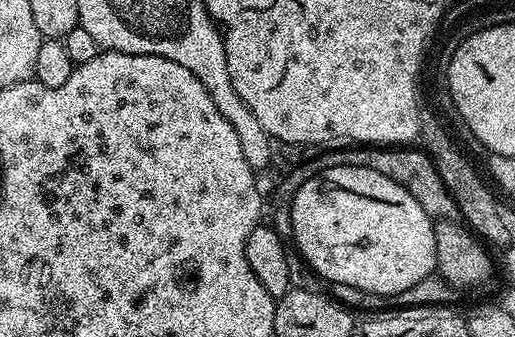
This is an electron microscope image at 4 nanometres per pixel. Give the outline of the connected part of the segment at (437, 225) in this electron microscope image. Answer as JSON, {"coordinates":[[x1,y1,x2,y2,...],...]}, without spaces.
{"coordinates":[[341,146,338,148,341,148,338,152,322,151,325,152,322,156,313,156,306,164,297,164,292,169,288,178,279,184,279,190,281,190,281,196,285,202,292,201,293,195,296,194,297,188,304,180,315,178,324,168,363,166,383,174,383,178,391,178,391,182,399,182,421,203,423,210,432,219,436,243,441,240,441,224,449,224,449,228,457,228,457,232,461,232,461,236,471,235,470,229,462,223,461,211,458,210,456,202,445,189,439,170,433,164,433,158,428,152,424,150,416,152,413,146]]}

